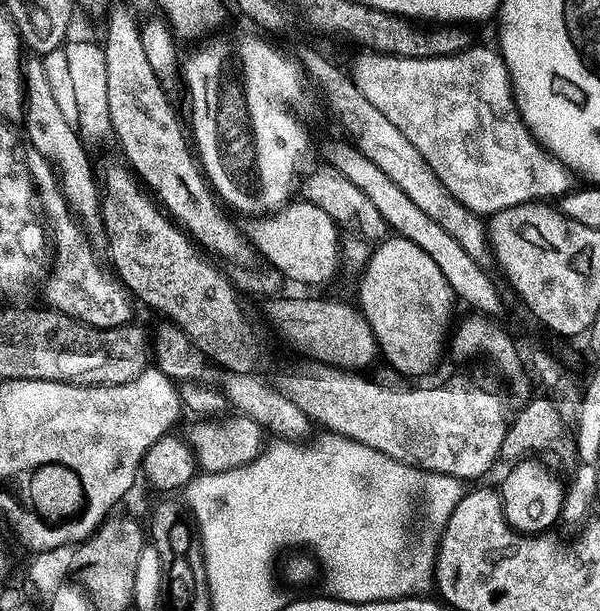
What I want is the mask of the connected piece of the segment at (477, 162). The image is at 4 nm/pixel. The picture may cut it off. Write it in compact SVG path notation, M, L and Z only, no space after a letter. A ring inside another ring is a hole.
M476 45L454 56L432 57L430 59L394 57L375 51L364 51L361 53L363 54L355 61L353 69L350 69L350 76L360 93L408 138L410 144L414 145L418 149L418 153L424 157L427 165L432 169L440 183L469 212L481 217L491 217L500 211L510 210L512 207L560 199L573 190L572 179L574 177L571 170L547 152L535 140L530 129L524 123L523 117L519 113L518 102L514 98L514 88L511 83L510 72L507 69L507 63L503 59L501 52L498 52L495 48L492 50L486 47L477 47Z

